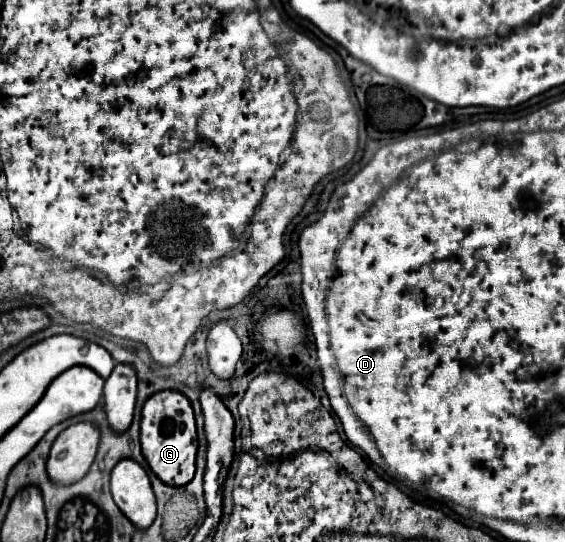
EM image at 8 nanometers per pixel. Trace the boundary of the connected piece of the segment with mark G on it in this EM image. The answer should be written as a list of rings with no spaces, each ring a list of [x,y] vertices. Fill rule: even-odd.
[[[159,391],[151,395],[141,413],[141,449],[151,467],[151,471],[167,485],[187,485],[195,475],[195,455],[197,455],[197,431],[195,417],[189,399],[181,391]]]

